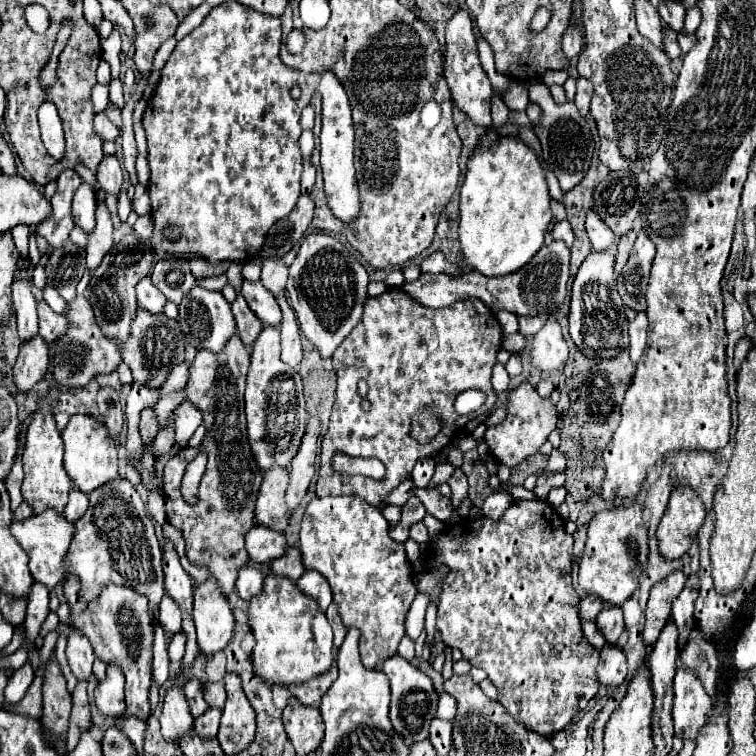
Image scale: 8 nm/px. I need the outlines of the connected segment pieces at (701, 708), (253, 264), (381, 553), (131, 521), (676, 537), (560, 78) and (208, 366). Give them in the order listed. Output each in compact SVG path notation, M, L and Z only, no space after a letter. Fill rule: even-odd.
M682 666L674 678L674 736L682 742L690 740L696 744L696 738L708 722L708 712L712 708L712 698L704 692L696 674L684 670Z
M259 258L248 260L244 263L242 275L244 279L252 282L260 280L261 260Z
M330 496L316 498L308 504L300 530L300 552L308 572L302 574L296 586L314 598L324 612L334 594L342 624L362 632L360 656L366 668L376 668L382 660L396 654L404 636L404 616L414 594L418 594L404 542L392 540L388 528L390 524L382 512L362 498Z
M118 480L100 486L88 498L90 506L86 514L74 524L74 536L64 558L64 578L78 578L82 584L82 598L90 602L96 600L108 584L132 588L150 600L150 612L156 614L164 596L162 548L140 494L126 480Z
M674 490L668 510L656 530L660 556L668 562L682 558L690 550L704 518L706 510L694 490Z
M546 70L546 72L540 76L540 80L542 80L548 88L554 86L554 84L564 84L566 78L568 78L568 72L566 72L566 70Z
M238 336L230 338L222 354L212 354L208 350L200 350L190 364L190 378L186 384L186 394L188 400L202 412L204 416L204 426L206 426L206 436L200 446L186 446L174 454L174 458L168 460L166 470L164 470L164 492L166 492L166 516L172 526L176 526L186 542L186 556L192 564L208 568L210 576L218 582L222 592L228 596L238 578L238 570L248 564L248 554L244 548L244 536L246 532L254 526L254 504L258 498L258 490L262 484L262 472L258 464L254 462L254 456L248 446L248 436L246 436L246 418L244 418L244 384L246 384L246 372L250 366L250 354L242 346L242 340ZM200 450L206 452L208 464L206 472L202 476L202 482L198 486L198 502L188 504L180 492L182 488L182 478L186 466L200 454Z

